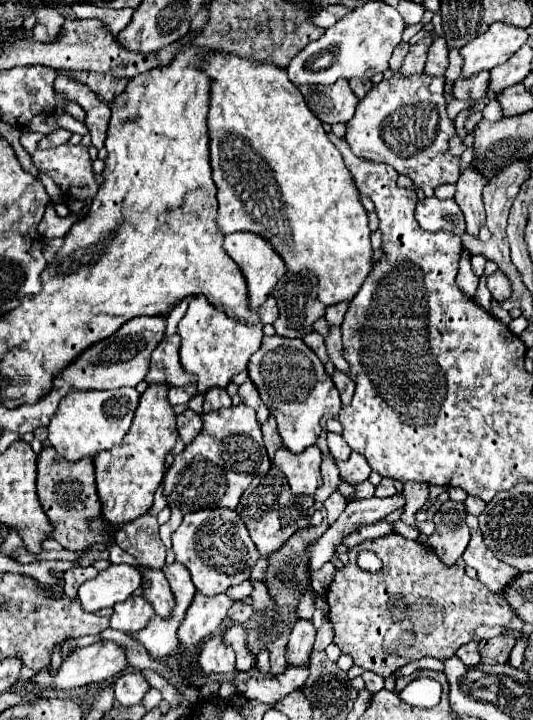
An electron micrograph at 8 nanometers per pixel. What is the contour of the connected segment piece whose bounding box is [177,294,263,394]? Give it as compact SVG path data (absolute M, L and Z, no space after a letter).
M195 296L189 302L187 314L181 318L177 326L177 334L181 336L181 366L197 376L197 392L205 394L209 388L225 388L231 378L247 368L251 354L261 346L263 324L257 322L253 326L245 326L241 322L231 320L225 312L211 306L203 296Z

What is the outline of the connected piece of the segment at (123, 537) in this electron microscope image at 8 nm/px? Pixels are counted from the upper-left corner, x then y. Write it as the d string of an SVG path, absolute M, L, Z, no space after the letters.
M145 514L115 530L115 542L141 566L161 568L165 564L165 546L159 538L159 524L151 514Z

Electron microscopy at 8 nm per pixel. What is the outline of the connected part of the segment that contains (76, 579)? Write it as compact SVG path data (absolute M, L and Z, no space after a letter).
M89 566L89 568L71 568L63 574L63 580L65 580L65 594L69 598L75 598L77 596L77 588L89 580L89 578L95 578L99 574L99 570L95 566Z

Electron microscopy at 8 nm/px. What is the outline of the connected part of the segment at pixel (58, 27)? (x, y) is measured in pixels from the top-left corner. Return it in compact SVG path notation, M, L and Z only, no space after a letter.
M41 8L41 10L37 10L35 16L37 16L37 24L33 28L33 38L43 44L53 42L61 34L65 18L51 8Z

